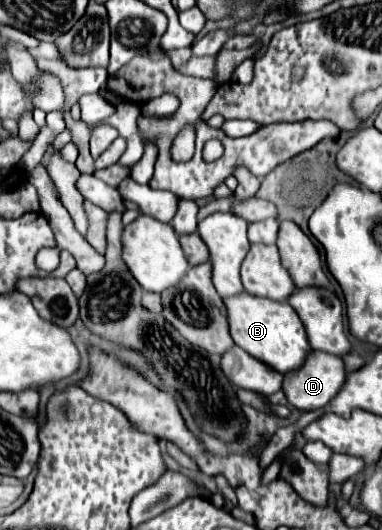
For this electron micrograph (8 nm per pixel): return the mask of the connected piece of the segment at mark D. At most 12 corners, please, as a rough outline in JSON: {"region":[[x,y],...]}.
{"region":[[309,351],[283,375],[299,411],[325,407],[345,381],[341,357]]}

